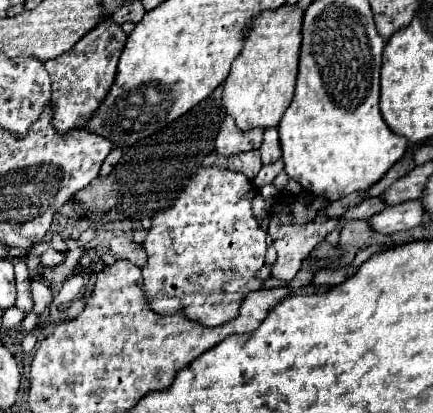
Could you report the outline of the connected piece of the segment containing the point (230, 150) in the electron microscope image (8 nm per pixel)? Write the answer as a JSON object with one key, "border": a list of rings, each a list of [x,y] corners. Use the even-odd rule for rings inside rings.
{"border":[[[225,117],[225,121],[221,123],[219,135],[215,139],[215,151],[217,155],[223,157],[231,157],[243,151],[251,151],[251,149],[259,149],[263,141],[263,129],[251,129],[251,131],[239,131],[235,127],[235,121],[231,117]]]}

